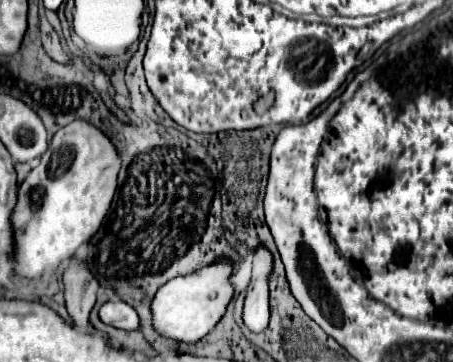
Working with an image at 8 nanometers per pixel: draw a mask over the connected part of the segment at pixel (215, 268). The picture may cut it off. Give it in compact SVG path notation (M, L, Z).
M217 258L211 266L195 270L187 276L177 276L169 280L153 298L153 326L169 338L179 342L197 342L205 334L209 334L215 324L223 318L229 302L233 300L233 284L231 284L233 264L229 258Z

